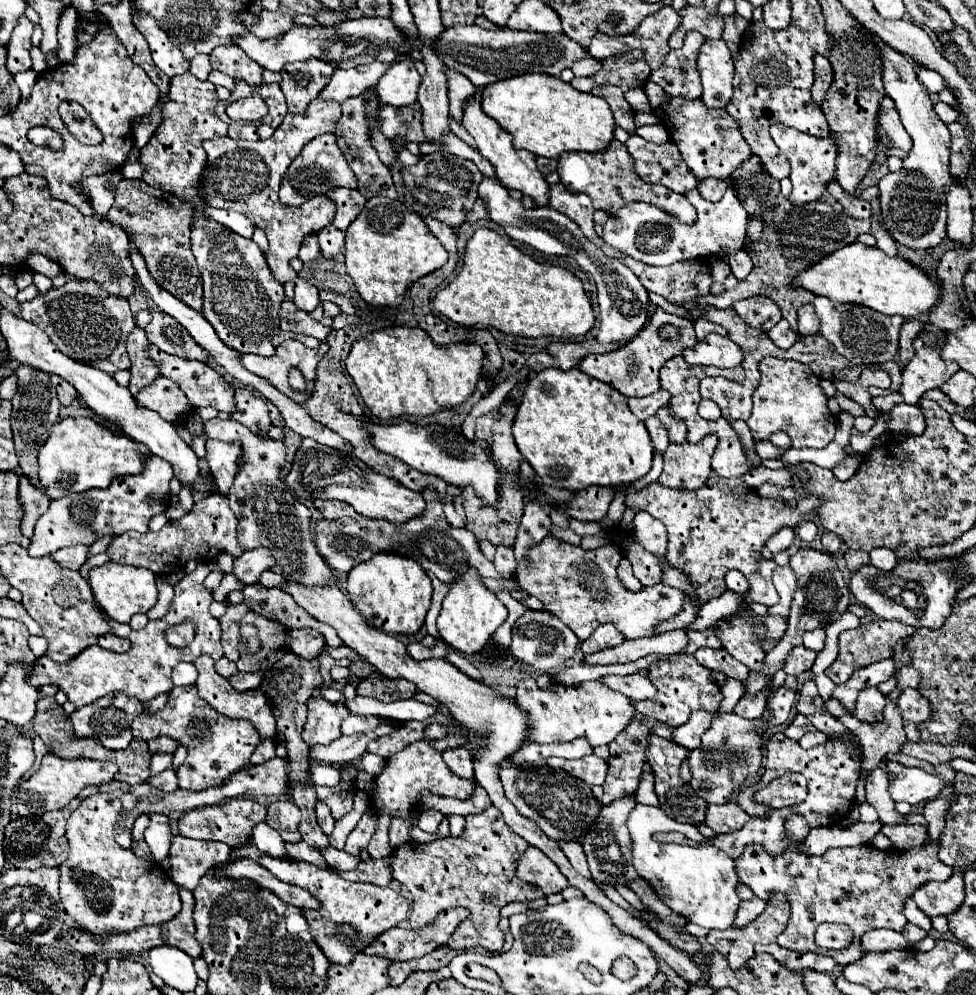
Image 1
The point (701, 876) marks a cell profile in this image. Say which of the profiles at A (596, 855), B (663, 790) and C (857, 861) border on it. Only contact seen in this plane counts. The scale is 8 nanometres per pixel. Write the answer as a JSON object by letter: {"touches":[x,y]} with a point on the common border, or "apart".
{"A":{"touches":[631,841]},"B":{"touches":[675,819]},"C":{"touches":[736,871]}}

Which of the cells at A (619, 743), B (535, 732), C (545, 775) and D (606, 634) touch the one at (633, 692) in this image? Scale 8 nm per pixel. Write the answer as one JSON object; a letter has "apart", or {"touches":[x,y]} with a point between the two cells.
{"A":"apart","B":{"touches":[614,689]},"C":"apart","D":"apart"}

